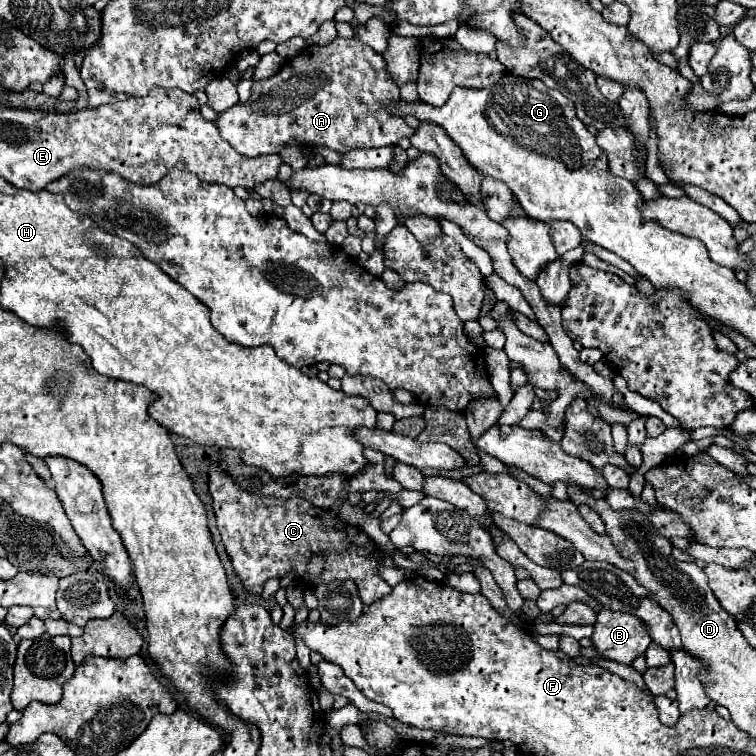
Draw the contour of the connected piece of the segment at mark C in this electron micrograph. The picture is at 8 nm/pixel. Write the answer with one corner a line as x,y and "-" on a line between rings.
218,465
210,467
210,495
214,499
218,531
232,565
248,591
260,595
264,583
270,577
282,577
288,567
294,567
298,577
308,575
310,587
330,579
354,579
364,605
370,605
392,591
392,587
376,573
378,561
374,559
374,551
378,551
378,547
360,527
330,517
326,509
314,507
300,497
284,501
250,495
236,487
232,479
220,479
220,473
222,469

